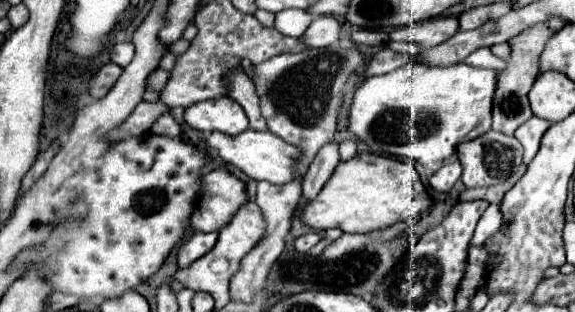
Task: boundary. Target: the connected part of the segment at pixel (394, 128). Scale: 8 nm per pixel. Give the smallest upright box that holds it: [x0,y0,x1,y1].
[347,63,497,173]

